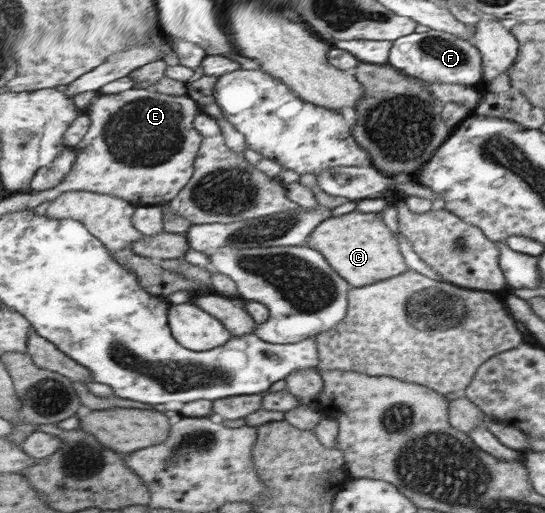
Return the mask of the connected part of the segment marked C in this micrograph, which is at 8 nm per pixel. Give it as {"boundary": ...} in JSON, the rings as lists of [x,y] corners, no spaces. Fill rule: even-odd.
{"boundary":[[[351,211],[339,217],[329,217],[321,221],[317,229],[313,229],[307,247],[321,249],[321,253],[325,253],[325,261],[329,261],[329,265],[333,265],[333,269],[337,269],[337,273],[341,273],[341,277],[345,277],[345,281],[349,281],[353,288],[400,276],[405,271],[404,257],[397,249],[397,239],[383,225],[379,215]]]}

